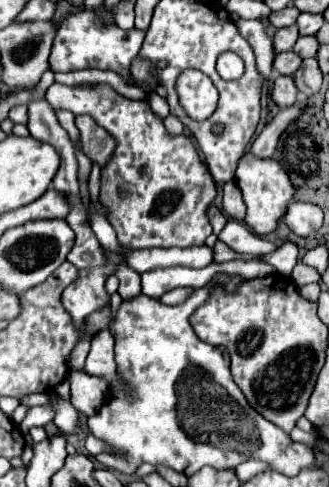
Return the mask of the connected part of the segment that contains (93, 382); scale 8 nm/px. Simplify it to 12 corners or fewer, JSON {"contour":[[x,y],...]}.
{"contour":[[68,371],[70,403],[86,417],[108,399],[100,377]]}

